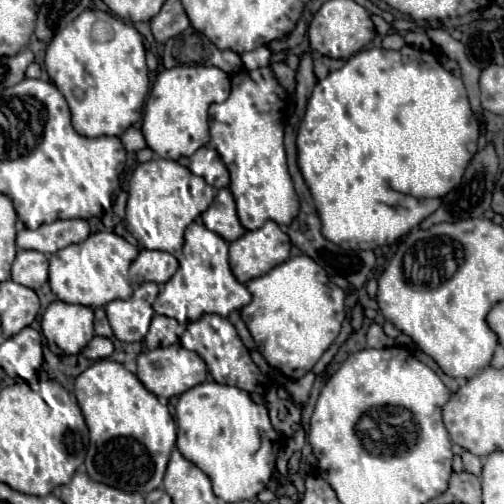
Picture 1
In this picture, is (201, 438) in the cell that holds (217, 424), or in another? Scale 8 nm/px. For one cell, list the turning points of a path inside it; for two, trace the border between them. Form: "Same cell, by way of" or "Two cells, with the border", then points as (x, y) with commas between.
Same cell, by way of (209, 433)

